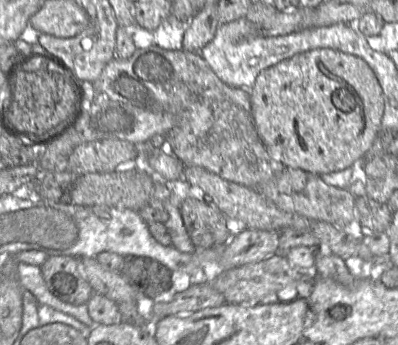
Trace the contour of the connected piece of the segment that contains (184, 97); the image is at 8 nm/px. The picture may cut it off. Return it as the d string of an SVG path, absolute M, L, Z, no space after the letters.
M149 46L146 48L137 48L132 56L128 59L118 59L114 57L110 60L102 70L99 78L92 82L99 94L103 94L114 101L122 103L129 103L138 108L151 112L169 112L176 118L174 127L167 134L168 150L170 153L180 160L184 166L199 166L210 172L213 172L225 180L235 182L246 187L257 189L269 180L279 176L279 174L286 168L281 162L275 160L270 156L263 142L261 141L252 117L251 101L248 89L236 88L229 86L222 82L213 70L209 67L200 53L192 53L186 50L166 50L158 46Z

